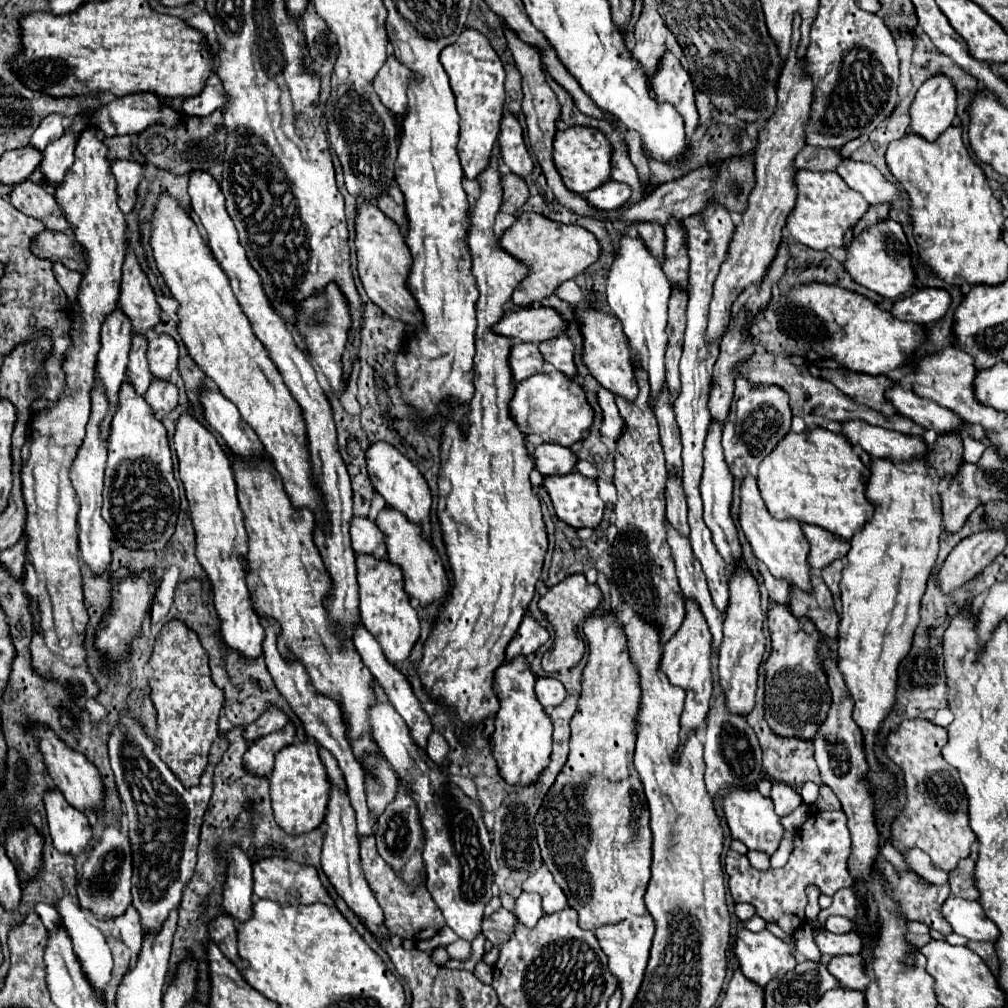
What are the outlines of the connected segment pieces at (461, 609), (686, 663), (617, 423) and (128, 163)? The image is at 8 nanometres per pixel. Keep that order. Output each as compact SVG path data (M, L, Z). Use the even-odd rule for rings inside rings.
M498 155L490 159L490 165L476 177L480 195L474 209L468 215L470 227L466 245L472 255L472 275L480 297L476 301L476 355L474 355L474 395L468 405L450 405L446 413L446 425L440 447L440 473L438 473L438 519L444 533L446 553L454 571L454 587L450 599L444 603L438 623L426 641L424 657L418 667L424 689L436 699L442 697L446 705L452 705L462 725L480 723L498 711L498 695L494 691L494 671L506 661L506 647L518 631L528 603L534 597L534 587L542 573L544 555L548 549L546 525L542 519L542 505L536 497L530 481L534 469L534 457L526 449L526 435L518 423L510 417L510 401L514 397L514 377L510 377L510 345L512 337L502 337L492 327L506 315L506 305L512 301L514 289L526 279L526 265L510 253L504 253L500 239L494 235L496 214L502 205L502 183L498 171Z
M686 601L686 617L674 633L674 637L664 645L662 659L660 659L660 671L670 679L670 683L682 687L686 691L686 705L682 715L686 715L686 721L682 721L682 743L688 739L690 733L698 731L708 715L710 709L710 697L712 697L712 677L710 677L710 631L706 625L706 619L702 617L702 611L694 601Z
M608 389L598 391L598 403L600 403L602 413L604 413L604 421L602 421L602 429L600 429L602 441L606 443L610 455L614 455L614 445L618 443L618 433L622 433L622 425L626 421L622 421L622 415L618 413L614 395Z
M118 159L112 163L112 173L118 181L118 195L120 195L120 209L130 213L136 205L136 189L144 179L144 165L132 159Z

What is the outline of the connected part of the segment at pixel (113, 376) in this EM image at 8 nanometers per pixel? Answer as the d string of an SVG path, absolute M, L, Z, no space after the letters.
M116 307L114 313L110 313L102 325L102 347L96 361L96 377L104 383L106 395L110 401L108 417L102 423L102 435L108 435L110 419L118 405L118 389L126 377L126 357L130 353L130 321L122 317L122 309Z

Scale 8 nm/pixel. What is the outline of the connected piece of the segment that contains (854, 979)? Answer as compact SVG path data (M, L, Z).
M860 955L830 957L826 967L848 989L864 991L864 987L870 983L870 979L862 971L862 957Z

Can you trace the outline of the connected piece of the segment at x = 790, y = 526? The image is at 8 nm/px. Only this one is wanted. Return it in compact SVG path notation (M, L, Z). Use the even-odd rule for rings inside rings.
M746 477L742 481L742 503L740 503L740 527L748 539L748 543L752 545L752 551L754 555L770 569L770 573L778 579L784 579L784 581L790 581L792 587L796 589L802 589L802 591L810 591L810 563L808 563L808 551L810 551L810 545L806 541L806 537L802 535L802 527L796 519L784 519L784 521L778 521L774 519L762 497L760 497L760 491L758 491L758 485L756 485L756 479L754 477Z

